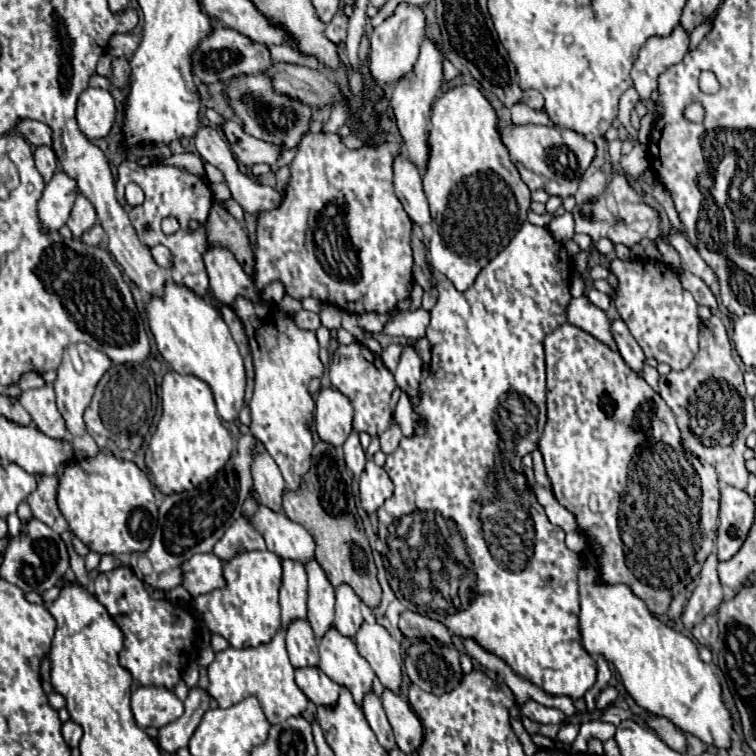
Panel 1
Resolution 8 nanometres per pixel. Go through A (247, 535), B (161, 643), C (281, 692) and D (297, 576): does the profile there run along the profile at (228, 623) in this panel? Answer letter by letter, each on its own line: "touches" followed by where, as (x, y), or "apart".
A: touches (244, 550)
B: touches (197, 618)
C: touches (256, 645)
D: touches (278, 593)

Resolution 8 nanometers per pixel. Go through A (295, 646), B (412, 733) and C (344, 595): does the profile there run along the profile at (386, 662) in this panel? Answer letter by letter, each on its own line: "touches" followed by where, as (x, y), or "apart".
A: apart
B: touches (391, 690)
C: touches (356, 629)

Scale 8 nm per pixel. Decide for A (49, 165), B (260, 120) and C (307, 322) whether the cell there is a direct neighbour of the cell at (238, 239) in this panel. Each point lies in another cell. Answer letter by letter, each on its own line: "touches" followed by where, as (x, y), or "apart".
A: apart
B: apart
C: apart

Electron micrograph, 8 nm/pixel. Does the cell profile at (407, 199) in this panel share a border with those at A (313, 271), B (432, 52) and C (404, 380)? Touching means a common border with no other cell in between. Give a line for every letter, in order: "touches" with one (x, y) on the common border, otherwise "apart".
A: touches (395, 190)
B: touches (412, 161)
C: apart

